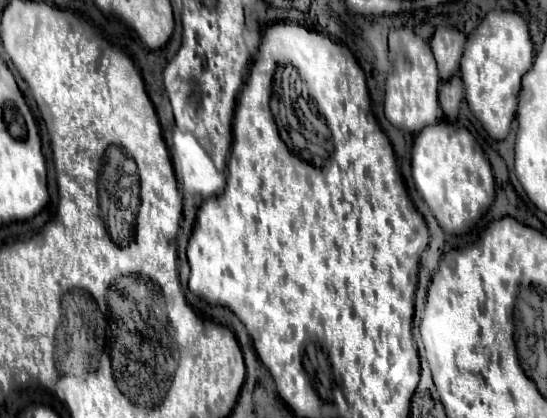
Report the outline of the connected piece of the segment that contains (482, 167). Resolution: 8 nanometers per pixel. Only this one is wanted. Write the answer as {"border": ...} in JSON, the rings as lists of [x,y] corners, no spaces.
{"border":[[[442,120],[438,126],[428,126],[422,130],[422,134],[414,136],[414,146],[412,146],[412,178],[416,184],[418,194],[422,200],[430,206],[438,226],[452,234],[452,236],[462,236],[468,234],[470,228],[486,214],[486,210],[494,202],[494,176],[488,158],[484,156],[482,148],[476,144],[474,136],[466,128],[456,128],[454,124]]]}

